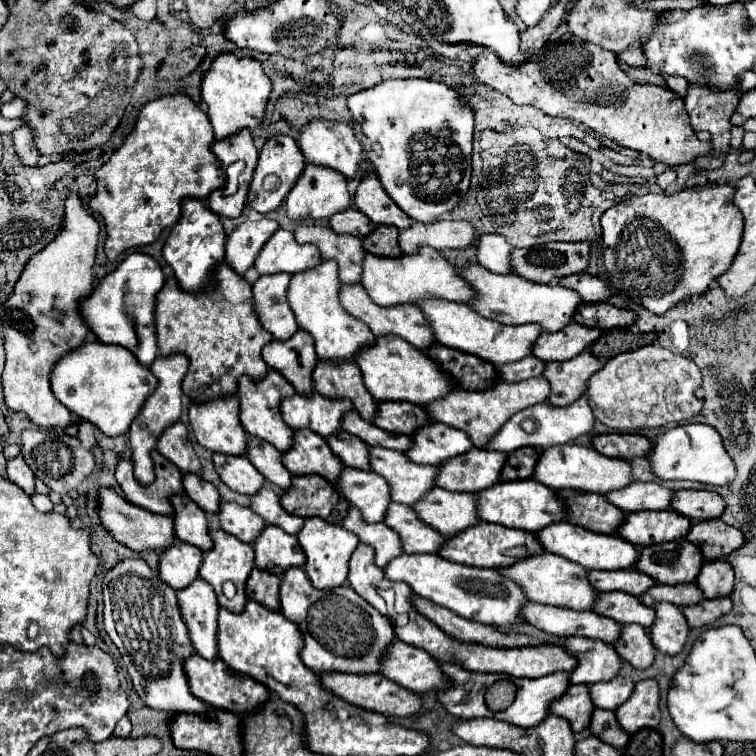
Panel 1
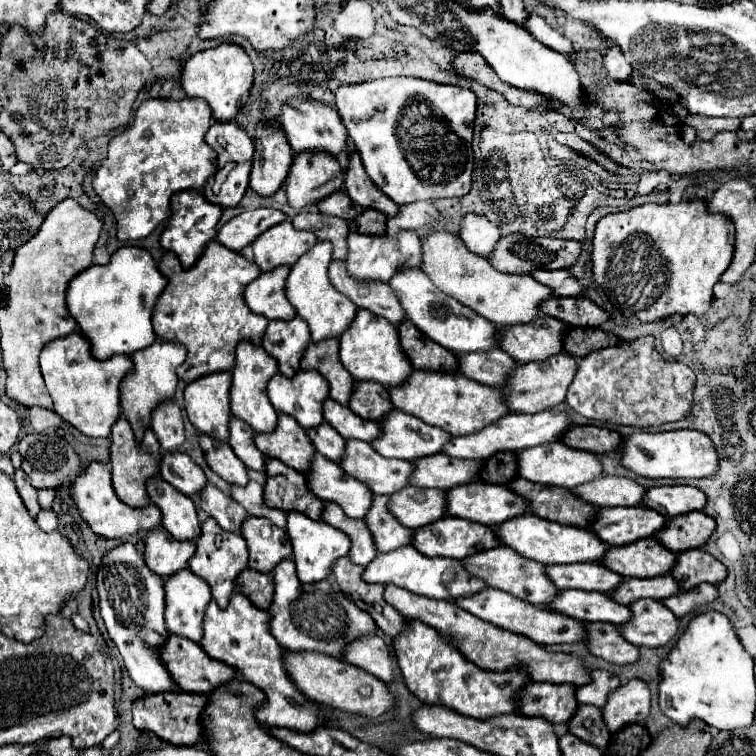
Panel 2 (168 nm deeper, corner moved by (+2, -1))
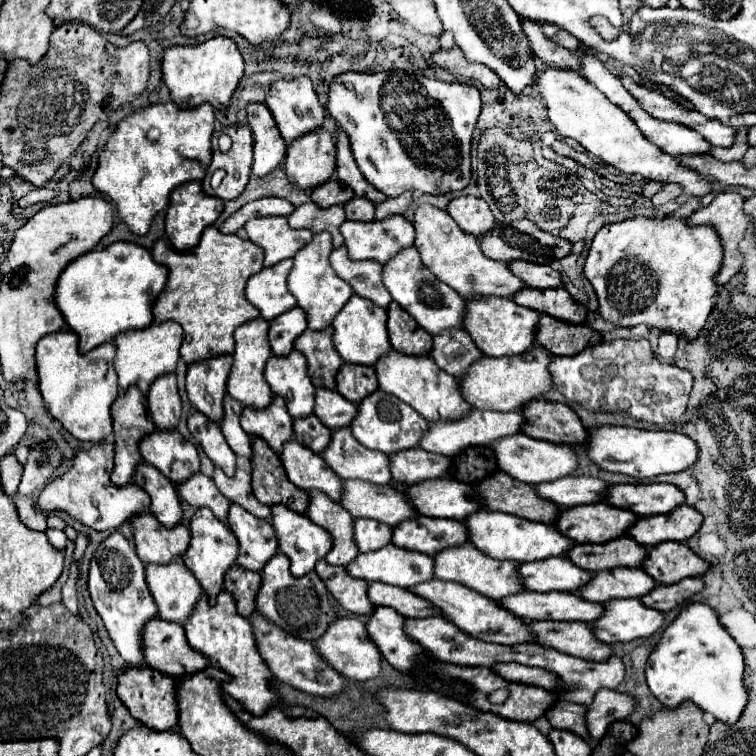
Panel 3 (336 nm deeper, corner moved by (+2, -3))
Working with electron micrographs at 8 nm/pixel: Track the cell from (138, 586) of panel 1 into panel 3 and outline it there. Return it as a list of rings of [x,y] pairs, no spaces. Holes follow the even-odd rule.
[[[120,532],[108,536],[94,552],[94,558],[90,562],[90,574],[88,574],[88,590],[94,608],[102,616],[104,626],[116,650],[124,658],[126,666],[142,668],[144,646],[140,640],[140,632],[144,632],[144,624],[148,624],[148,620],[158,618],[158,608],[146,584],[146,566],[138,558],[134,546]]]

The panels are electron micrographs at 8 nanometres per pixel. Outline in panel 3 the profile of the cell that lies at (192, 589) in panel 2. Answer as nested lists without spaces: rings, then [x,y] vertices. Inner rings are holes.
[[[174,560],[166,566],[146,564],[146,582],[156,600],[162,620],[184,624],[196,608],[196,600],[202,596],[198,580],[188,572],[182,560]]]

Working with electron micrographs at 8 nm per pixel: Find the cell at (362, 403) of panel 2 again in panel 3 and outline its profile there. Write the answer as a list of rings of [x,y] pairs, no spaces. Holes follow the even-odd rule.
[[[342,364],[336,376],[336,390],[352,404],[360,404],[368,394],[376,392],[378,380],[372,366]]]

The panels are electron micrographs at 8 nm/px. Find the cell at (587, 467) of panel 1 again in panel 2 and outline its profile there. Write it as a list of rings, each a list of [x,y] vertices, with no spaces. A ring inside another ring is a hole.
[[[548,442],[548,444],[518,450],[516,458],[518,458],[518,474],[530,482],[536,482],[536,484],[574,488],[574,486],[580,486],[584,482],[592,482],[594,478],[604,476],[602,464],[592,452],[568,448],[562,442]]]

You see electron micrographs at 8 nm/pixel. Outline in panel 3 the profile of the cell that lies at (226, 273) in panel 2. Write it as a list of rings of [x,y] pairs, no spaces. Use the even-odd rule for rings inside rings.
[[[208,226],[194,250],[174,250],[168,240],[158,240],[152,248],[152,256],[158,264],[168,268],[168,282],[160,292],[152,314],[154,322],[174,320],[184,328],[184,342],[180,358],[186,364],[204,362],[216,356],[234,352],[234,330],[260,316],[246,296],[244,288],[250,276],[260,272],[264,252],[250,240],[242,240],[232,234],[222,234],[218,228]]]

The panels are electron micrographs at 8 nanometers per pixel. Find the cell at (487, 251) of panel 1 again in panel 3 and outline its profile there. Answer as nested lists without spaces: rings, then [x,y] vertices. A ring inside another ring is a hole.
[[[474,196],[454,198],[448,204],[448,214],[456,220],[462,232],[472,234],[476,238],[482,238],[496,226],[492,212],[482,198],[474,198]]]

